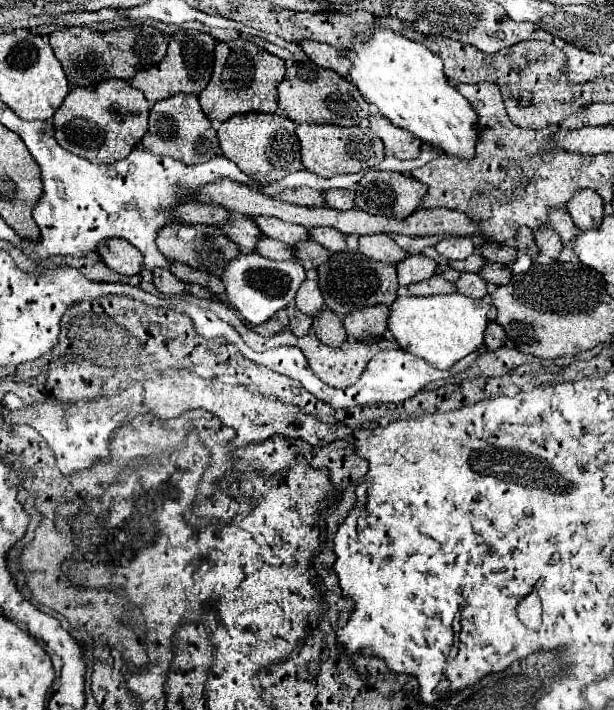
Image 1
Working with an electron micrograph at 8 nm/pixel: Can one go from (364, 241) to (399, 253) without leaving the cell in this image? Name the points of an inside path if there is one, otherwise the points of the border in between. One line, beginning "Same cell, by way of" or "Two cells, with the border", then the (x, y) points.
Same cell, by way of (382, 248)

